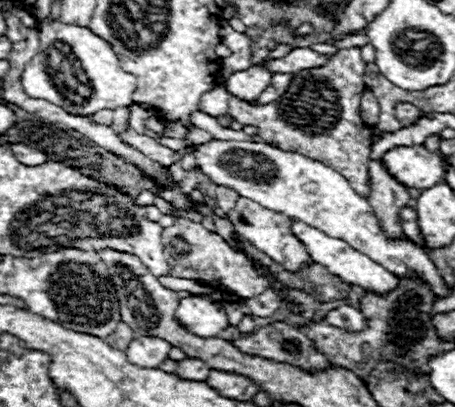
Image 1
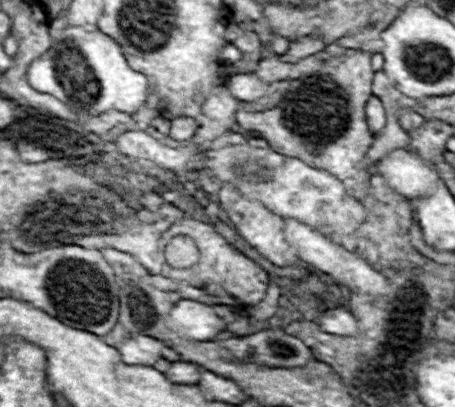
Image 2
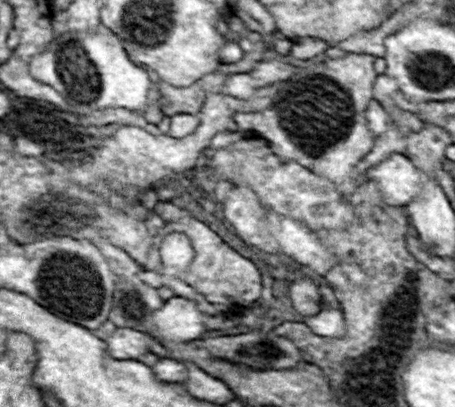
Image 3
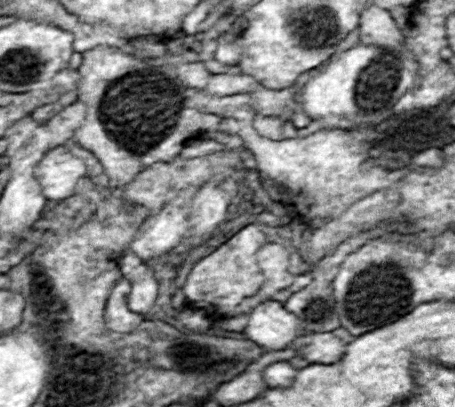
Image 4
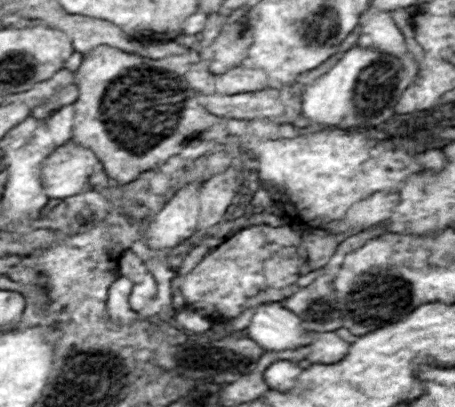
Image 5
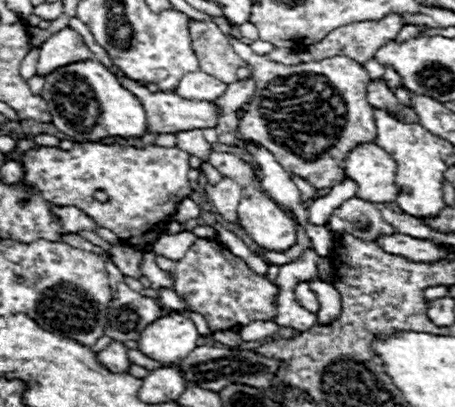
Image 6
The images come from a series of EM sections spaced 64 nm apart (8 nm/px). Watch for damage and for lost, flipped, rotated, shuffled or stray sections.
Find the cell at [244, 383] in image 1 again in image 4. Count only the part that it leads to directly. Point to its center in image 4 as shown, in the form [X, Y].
[241, 389]

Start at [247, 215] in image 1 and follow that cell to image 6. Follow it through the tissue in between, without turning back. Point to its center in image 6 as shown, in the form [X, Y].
[226, 196]

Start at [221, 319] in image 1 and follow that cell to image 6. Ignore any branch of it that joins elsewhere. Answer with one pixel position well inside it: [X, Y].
[171, 338]

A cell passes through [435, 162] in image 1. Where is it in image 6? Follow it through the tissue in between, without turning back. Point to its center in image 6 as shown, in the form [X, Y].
[375, 172]

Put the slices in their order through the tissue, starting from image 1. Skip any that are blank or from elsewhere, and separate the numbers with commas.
1, 2, 3, 4, 5, 6

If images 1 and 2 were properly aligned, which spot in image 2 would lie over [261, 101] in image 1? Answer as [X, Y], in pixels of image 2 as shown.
[268, 106]

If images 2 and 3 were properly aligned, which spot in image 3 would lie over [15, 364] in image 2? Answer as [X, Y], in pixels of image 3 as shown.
[6, 355]

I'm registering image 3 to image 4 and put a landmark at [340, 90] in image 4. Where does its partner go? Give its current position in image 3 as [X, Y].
[115, 85]

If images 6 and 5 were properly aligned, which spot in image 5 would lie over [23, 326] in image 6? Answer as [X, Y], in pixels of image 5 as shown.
[426, 316]

